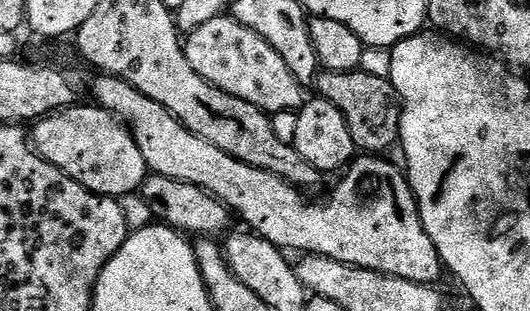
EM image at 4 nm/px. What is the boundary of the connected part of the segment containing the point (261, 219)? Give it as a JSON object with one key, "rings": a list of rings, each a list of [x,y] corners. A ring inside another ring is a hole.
{"rings":[[[99,76],[95,82],[94,101],[104,110],[110,110],[120,122],[129,127],[137,148],[141,148],[141,156],[145,156],[145,164],[151,174],[160,174],[201,188],[222,203],[238,221],[240,218],[247,225],[244,227],[248,231],[269,240],[269,244],[278,246],[284,252],[304,250],[302,253],[307,256],[332,258],[347,266],[360,266],[362,270],[376,270],[394,278],[424,284],[438,283],[439,273],[444,273],[445,267],[439,260],[437,248],[423,227],[419,206],[415,202],[415,195],[411,193],[411,183],[400,167],[398,170],[393,163],[386,162],[386,157],[356,157],[346,167],[342,175],[344,178],[336,184],[335,191],[324,202],[306,202],[291,187],[294,185],[288,179],[278,178],[267,170],[258,170],[249,164],[238,162],[233,156],[221,152],[221,148],[209,144],[209,140],[185,128],[161,104],[149,100],[149,96],[137,92],[137,88],[119,78]]]}

